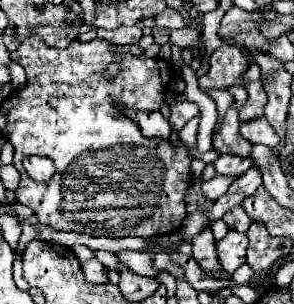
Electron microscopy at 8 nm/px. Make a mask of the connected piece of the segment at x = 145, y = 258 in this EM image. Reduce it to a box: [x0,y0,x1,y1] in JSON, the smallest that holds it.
[117,250,159,276]

